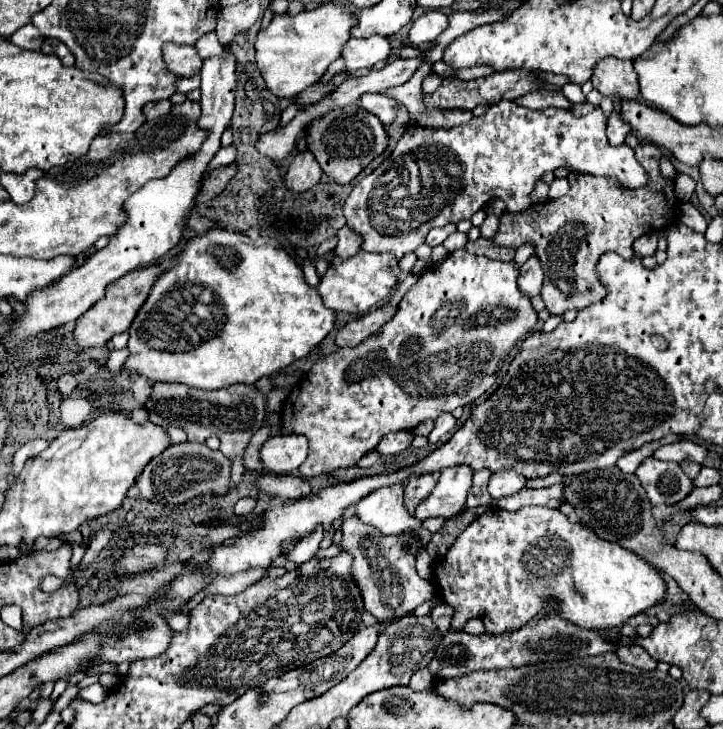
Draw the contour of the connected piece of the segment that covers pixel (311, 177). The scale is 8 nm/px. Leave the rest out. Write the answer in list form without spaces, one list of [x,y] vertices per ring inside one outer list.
[[[304,151],[298,153],[290,163],[284,175],[284,185],[292,193],[304,193],[314,189],[320,183],[320,177],[322,177],[322,169],[318,161],[308,151]]]

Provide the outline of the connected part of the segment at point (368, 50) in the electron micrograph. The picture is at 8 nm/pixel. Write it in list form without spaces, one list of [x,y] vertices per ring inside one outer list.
[[[372,35],[368,39],[350,37],[342,49],[342,57],[348,69],[370,69],[380,65],[390,55],[390,41],[382,35]]]

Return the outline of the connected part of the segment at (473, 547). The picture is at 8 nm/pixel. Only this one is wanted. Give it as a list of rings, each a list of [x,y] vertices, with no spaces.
[[[492,507],[490,511],[486,511],[486,513],[482,513],[480,517],[476,517],[476,519],[458,535],[456,543],[448,549],[448,553],[444,555],[444,559],[438,561],[438,565],[436,565],[436,587],[438,587],[438,593],[442,593],[442,599],[444,599],[448,605],[452,605],[452,607],[456,609],[456,613],[454,613],[454,617],[452,617],[452,631],[460,631],[460,625],[464,625],[464,621],[476,619],[476,617],[484,615],[482,621],[484,621],[484,625],[486,625],[486,631],[488,631],[488,633],[494,633],[494,635],[510,633],[510,631],[520,629],[522,625],[526,625],[532,617],[538,615],[542,603],[544,603],[546,599],[550,599],[550,597],[556,597],[556,599],[560,601],[560,611],[558,611],[558,615],[564,617],[564,619],[568,619],[568,621],[572,621],[574,625],[580,625],[580,627],[584,627],[584,629],[612,629],[612,627],[624,625],[630,617],[634,617],[634,615],[638,615],[638,613],[644,613],[644,611],[650,609],[652,605],[660,603],[662,597],[664,597],[664,593],[666,593],[666,581],[664,581],[662,575],[660,575],[652,565],[648,565],[642,557],[638,559],[636,553],[632,555],[630,551],[622,549],[620,545],[596,537],[590,529],[584,529],[584,525],[580,525],[580,523],[570,523],[566,515],[558,513],[556,509],[548,509],[548,507],[528,507],[528,509],[520,509],[520,513],[508,513],[508,511],[504,511],[504,509]]]

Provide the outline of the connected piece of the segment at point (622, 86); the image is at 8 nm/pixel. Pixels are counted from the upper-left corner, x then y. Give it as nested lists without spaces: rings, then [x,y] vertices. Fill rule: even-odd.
[[[606,57],[596,65],[592,83],[596,91],[614,101],[634,101],[640,97],[638,77],[632,69],[632,61]]]

